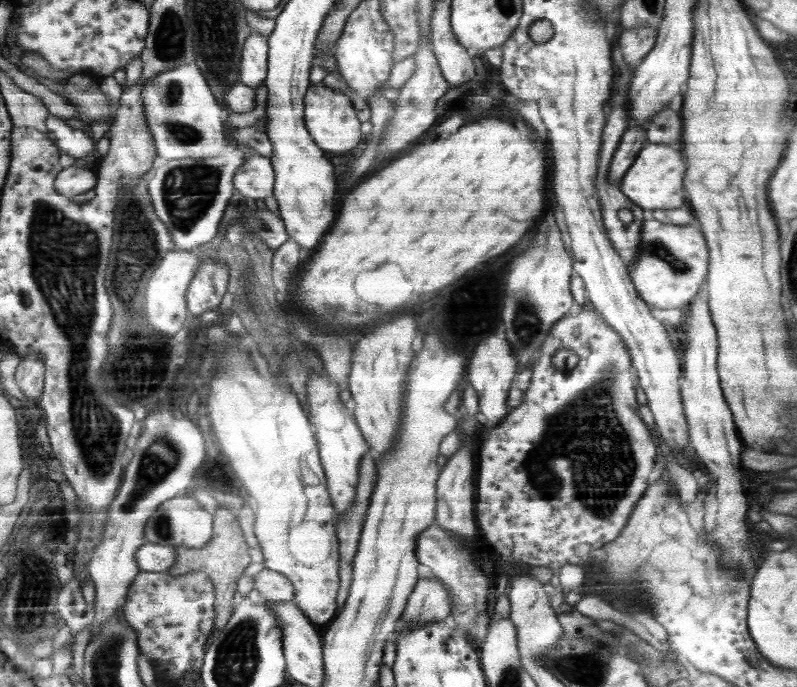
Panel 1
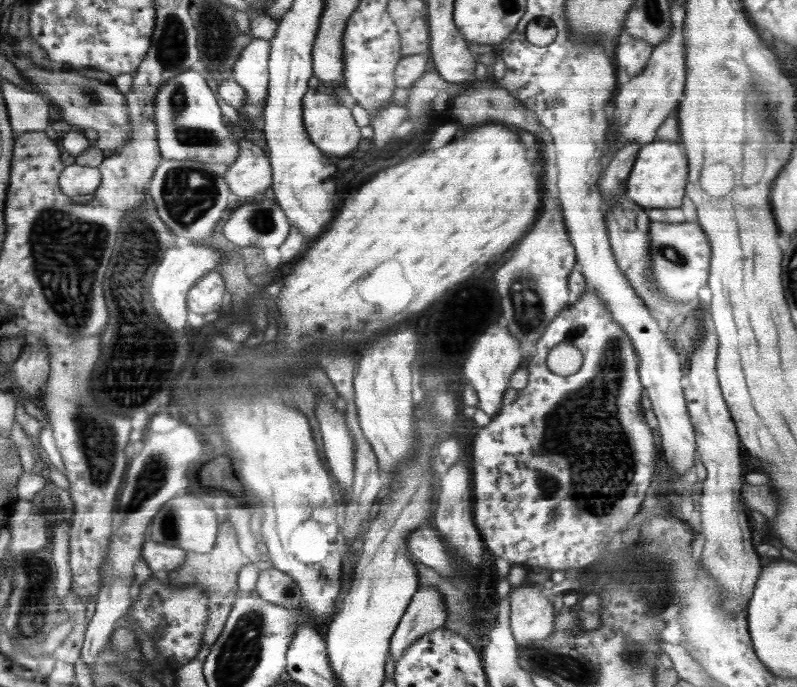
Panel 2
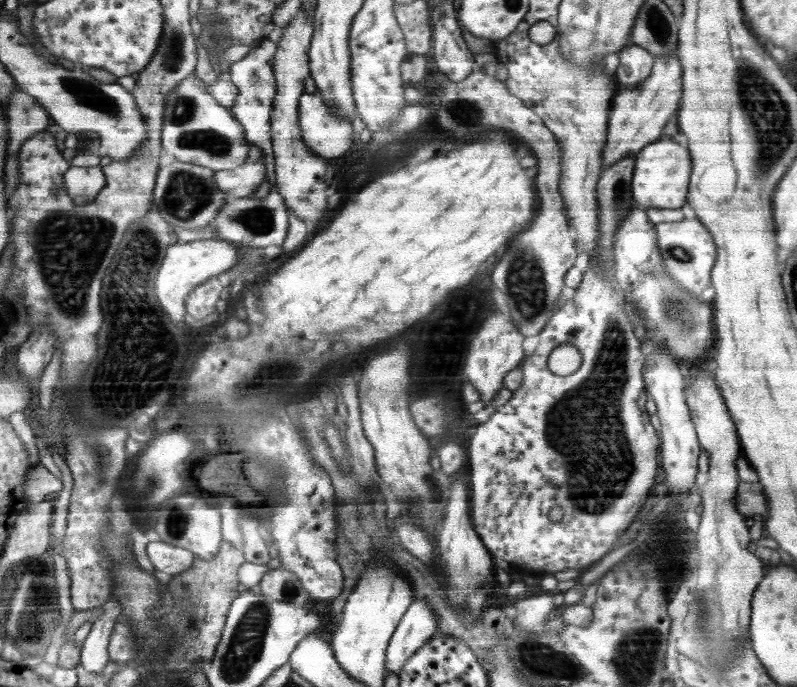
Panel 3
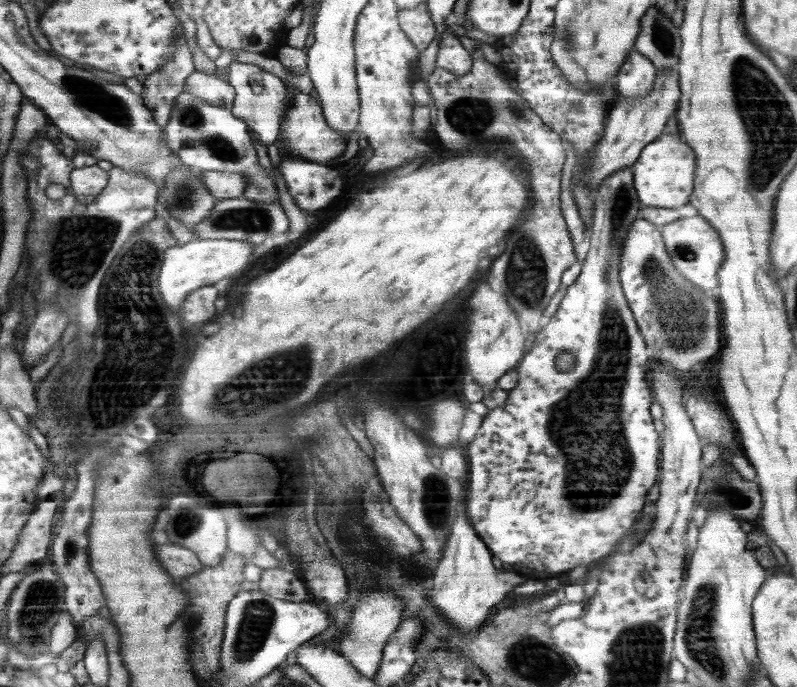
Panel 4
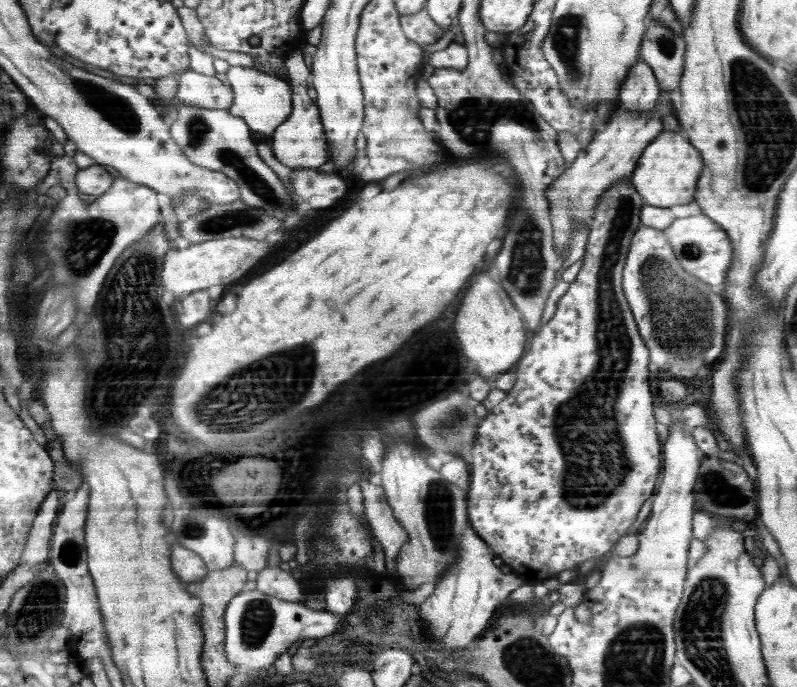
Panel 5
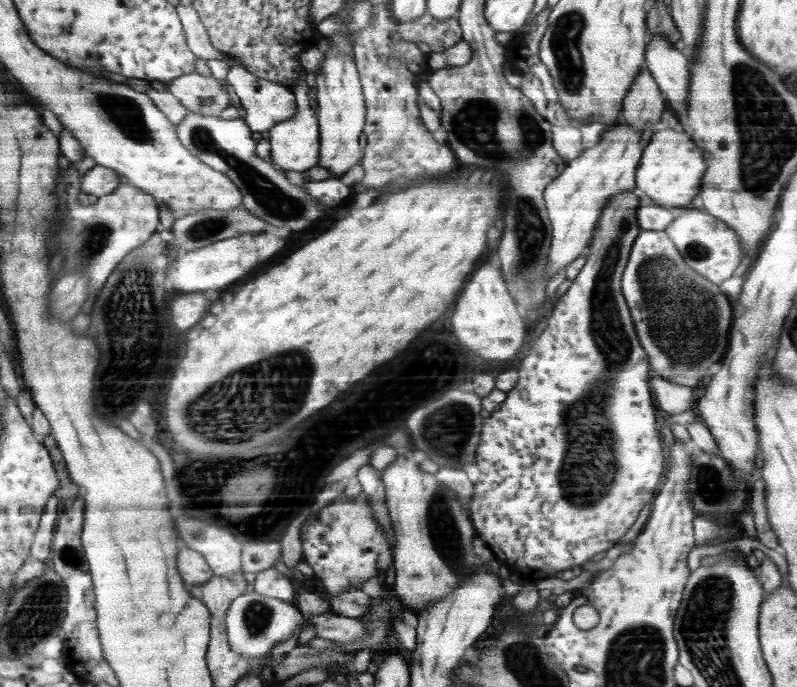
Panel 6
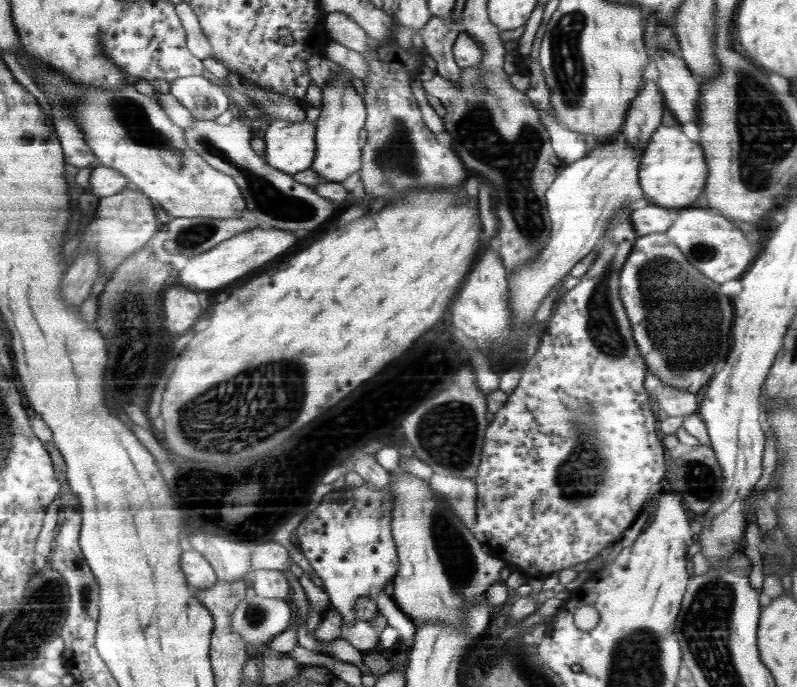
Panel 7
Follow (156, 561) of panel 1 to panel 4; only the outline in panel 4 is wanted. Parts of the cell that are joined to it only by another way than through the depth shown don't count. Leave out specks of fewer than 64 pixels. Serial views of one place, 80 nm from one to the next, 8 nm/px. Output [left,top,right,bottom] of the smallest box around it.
[157,543,203,582]

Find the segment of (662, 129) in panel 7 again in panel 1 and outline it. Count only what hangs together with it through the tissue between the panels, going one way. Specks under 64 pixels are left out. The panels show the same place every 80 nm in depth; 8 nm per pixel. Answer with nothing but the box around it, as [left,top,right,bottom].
[619,143,687,210]

